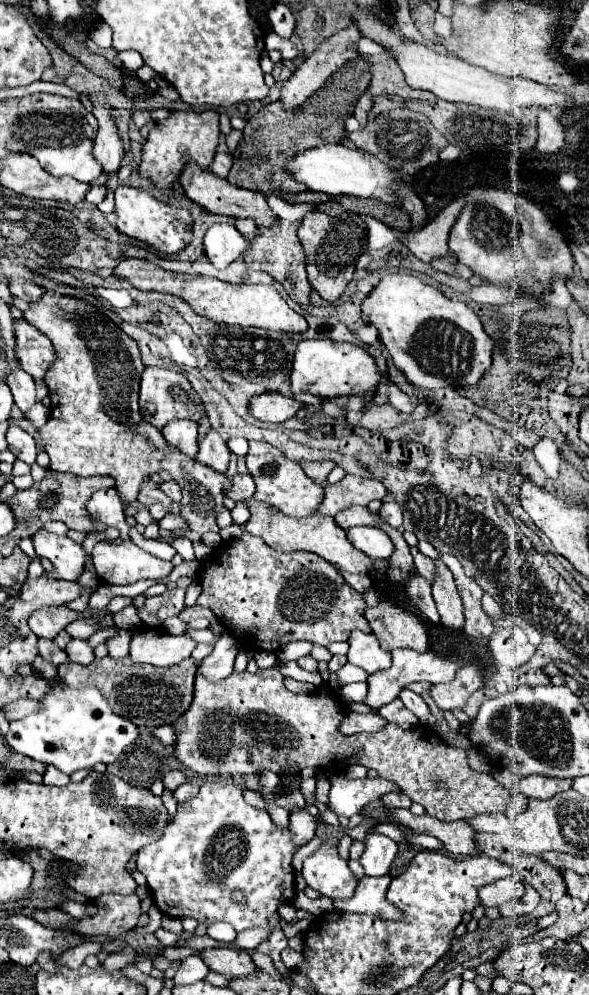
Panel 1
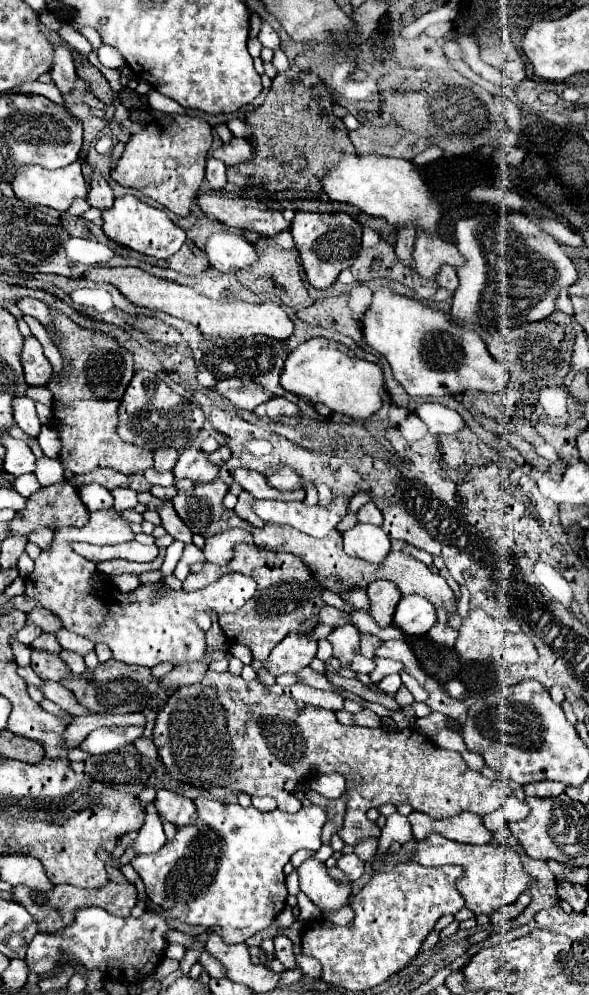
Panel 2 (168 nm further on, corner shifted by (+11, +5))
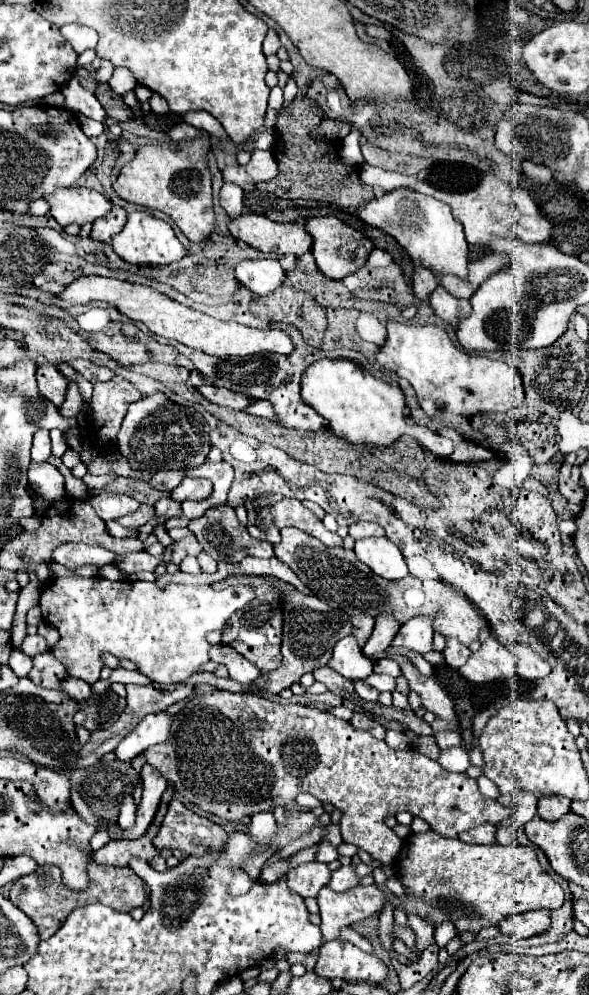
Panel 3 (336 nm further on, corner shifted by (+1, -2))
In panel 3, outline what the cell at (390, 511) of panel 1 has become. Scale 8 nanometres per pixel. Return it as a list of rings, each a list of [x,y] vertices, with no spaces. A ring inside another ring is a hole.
[[[358,521],[350,525],[350,535],[354,539],[364,539],[364,537],[382,537],[384,529],[378,523],[370,523],[370,521]]]

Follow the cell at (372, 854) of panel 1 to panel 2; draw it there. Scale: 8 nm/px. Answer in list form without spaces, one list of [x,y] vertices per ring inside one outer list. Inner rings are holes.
[[[342,854],[342,856],[338,858],[336,866],[346,874],[346,878],[348,878],[350,882],[358,880],[358,878],[362,876],[362,872],[364,872],[364,862],[362,862],[356,854]]]

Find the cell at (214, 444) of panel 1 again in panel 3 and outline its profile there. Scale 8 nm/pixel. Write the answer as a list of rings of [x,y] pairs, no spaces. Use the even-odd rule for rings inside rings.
[[[184,477],[184,481],[170,493],[176,501],[202,501],[212,493],[212,483],[202,477]]]

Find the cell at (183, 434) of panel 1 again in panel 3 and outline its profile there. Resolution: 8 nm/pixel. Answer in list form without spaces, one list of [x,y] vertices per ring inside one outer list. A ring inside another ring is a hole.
[[[174,469],[174,471],[158,471],[154,477],[152,477],[152,481],[150,481],[150,485],[154,487],[154,489],[158,489],[158,491],[172,491],[174,487],[178,487],[180,485],[180,481],[184,479],[184,475],[182,475],[182,471],[178,471],[178,469]]]

